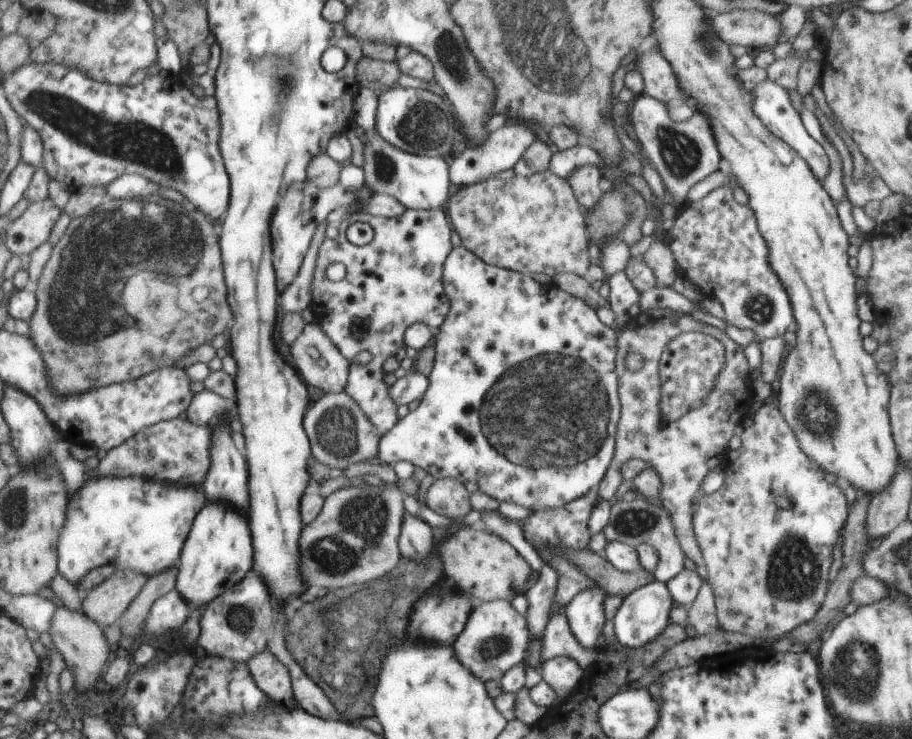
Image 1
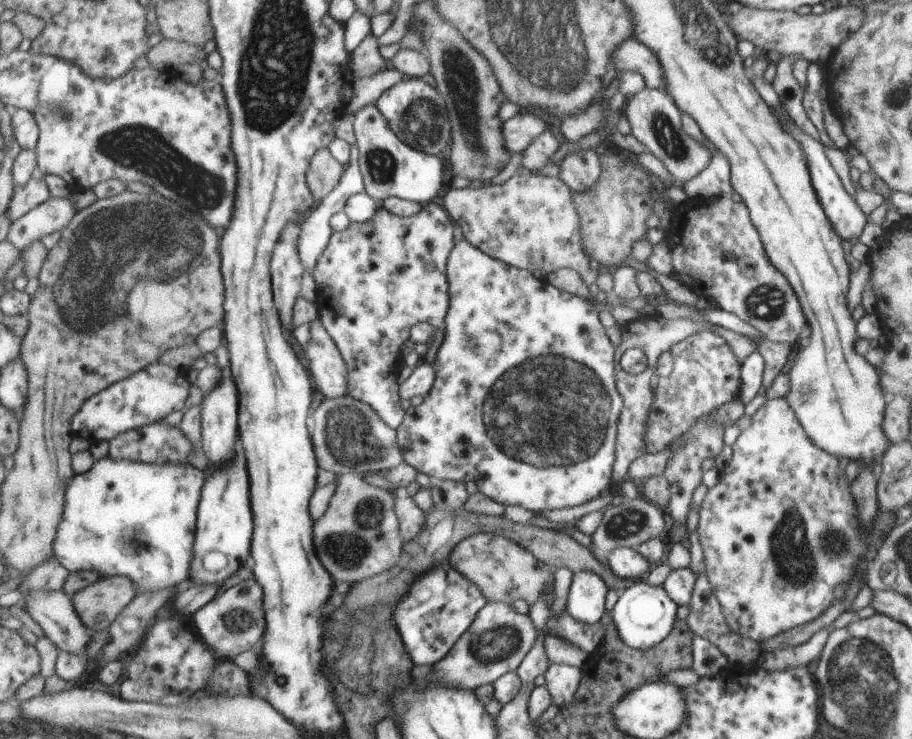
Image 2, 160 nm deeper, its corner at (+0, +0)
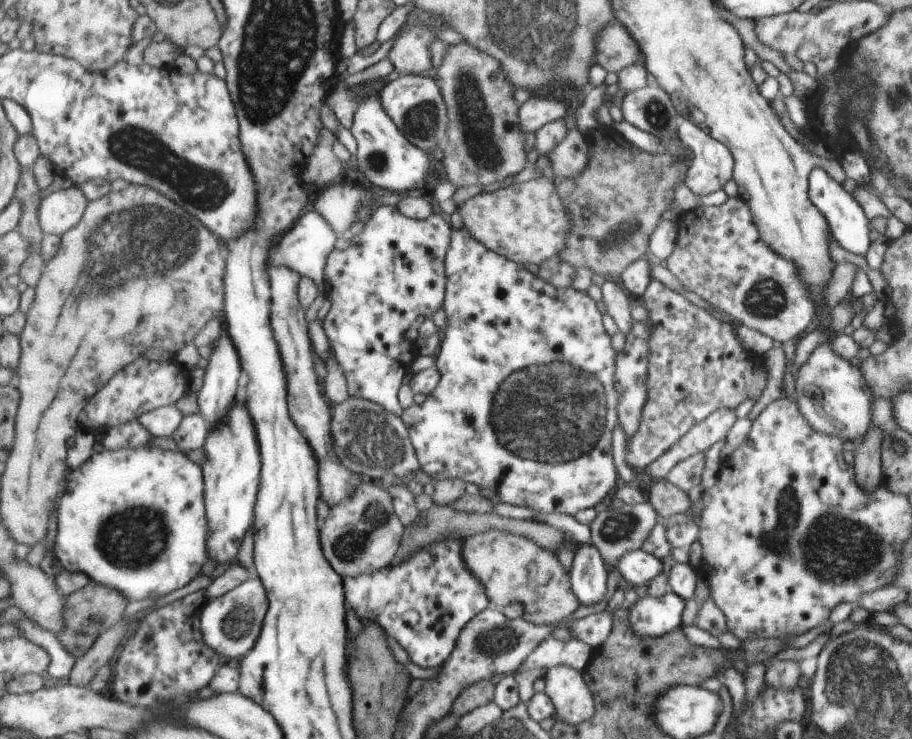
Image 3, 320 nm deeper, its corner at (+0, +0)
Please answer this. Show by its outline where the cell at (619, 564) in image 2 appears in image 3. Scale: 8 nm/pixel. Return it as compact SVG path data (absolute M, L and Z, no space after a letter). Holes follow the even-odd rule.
M643 549L628 552L623 556L616 568L623 580L638 590L645 590L647 584L661 573L662 561Z

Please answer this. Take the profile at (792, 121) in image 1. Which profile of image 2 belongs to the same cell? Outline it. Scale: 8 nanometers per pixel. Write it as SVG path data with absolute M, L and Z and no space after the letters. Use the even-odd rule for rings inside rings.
M784 124L784 129L791 135L798 143L801 143L802 151L807 156L807 165L809 173L811 173L811 186L819 197L820 204L823 206L824 212L827 214L829 224L836 231L836 235L841 237L841 240L847 242L855 242L865 226L865 215L853 198L849 198L849 194L843 190L837 174L833 172L831 164L827 162L827 158L821 152L821 144L815 142L810 136L807 136L801 129L798 129L794 124Z

